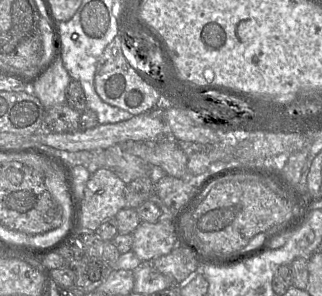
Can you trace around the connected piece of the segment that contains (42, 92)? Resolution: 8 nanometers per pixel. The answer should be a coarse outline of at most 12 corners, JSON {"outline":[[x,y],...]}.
{"outline":[[61,54],[34,84],[45,109],[66,103],[71,81]]}

